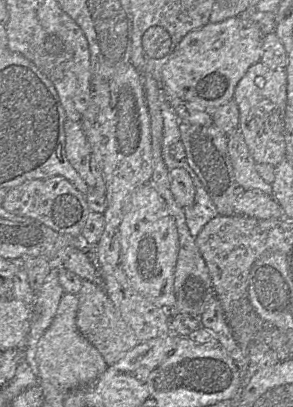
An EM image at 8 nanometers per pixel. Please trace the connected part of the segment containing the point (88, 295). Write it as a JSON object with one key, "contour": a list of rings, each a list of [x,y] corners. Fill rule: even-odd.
{"contour":[[[83,280],[81,290],[77,295],[79,300],[76,317],[77,328],[81,335],[101,353],[108,366],[116,363],[140,343],[133,329],[124,321],[102,286]]]}

